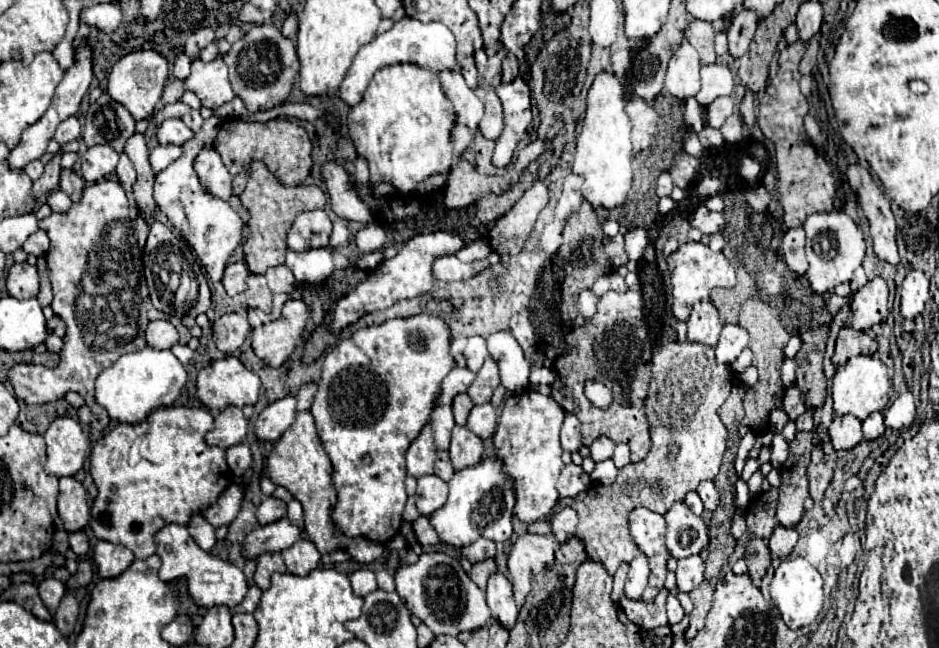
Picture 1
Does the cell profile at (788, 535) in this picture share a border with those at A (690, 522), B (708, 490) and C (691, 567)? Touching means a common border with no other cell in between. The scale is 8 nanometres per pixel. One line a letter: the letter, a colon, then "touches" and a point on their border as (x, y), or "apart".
A: apart
B: apart
C: apart

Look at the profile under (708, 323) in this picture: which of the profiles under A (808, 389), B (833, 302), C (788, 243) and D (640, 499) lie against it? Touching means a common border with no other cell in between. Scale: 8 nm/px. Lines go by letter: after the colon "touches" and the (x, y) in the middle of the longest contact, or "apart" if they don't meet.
A: apart
B: apart
C: apart
D: touches (701, 342)

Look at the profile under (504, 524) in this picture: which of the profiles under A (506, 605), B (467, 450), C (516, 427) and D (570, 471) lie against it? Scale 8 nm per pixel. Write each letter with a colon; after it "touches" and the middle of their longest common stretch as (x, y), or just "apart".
A: apart
B: touches (469, 466)
C: touches (512, 482)
D: apart

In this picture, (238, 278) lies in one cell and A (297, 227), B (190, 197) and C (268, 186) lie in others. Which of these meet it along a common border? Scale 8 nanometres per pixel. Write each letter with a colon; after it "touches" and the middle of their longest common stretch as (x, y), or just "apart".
A: apart
B: touches (224, 270)
C: touches (246, 265)

